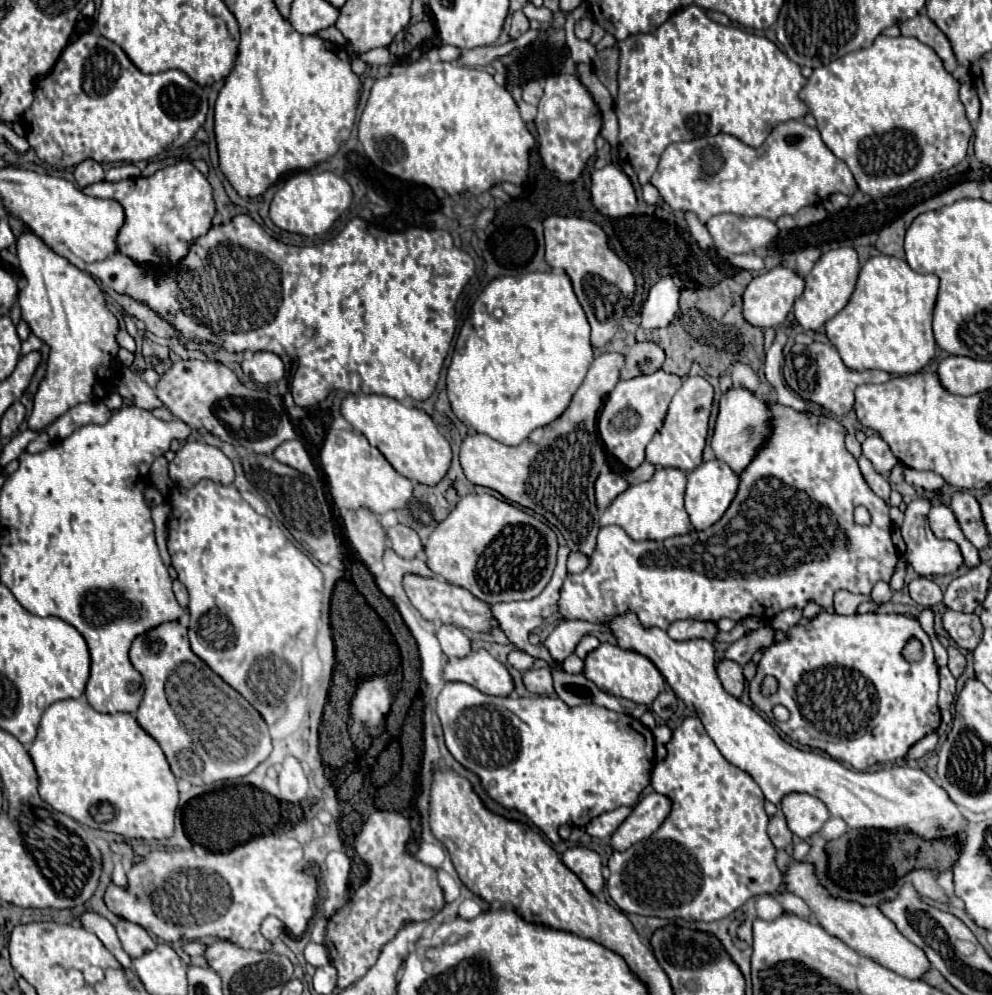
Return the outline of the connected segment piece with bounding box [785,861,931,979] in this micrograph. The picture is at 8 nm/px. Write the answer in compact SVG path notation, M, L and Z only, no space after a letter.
M793 861L789 871L785 873L785 883L787 883L787 889L791 893L805 899L805 903L817 915L819 925L827 933L845 941L859 955L869 957L875 963L879 963L879 965L883 965L883 967L887 967L887 969L891 969L897 975L907 977L907 979L921 979L925 973L931 971L931 963L927 961L927 955L923 953L923 949L919 949L917 945L911 945L911 941L907 941L907 937L903 937L903 933L899 933L899 929L895 929L893 921L887 921L887 917L883 917L883 913L877 907L863 907L859 903L831 899L825 893L825 889L819 887L811 865Z

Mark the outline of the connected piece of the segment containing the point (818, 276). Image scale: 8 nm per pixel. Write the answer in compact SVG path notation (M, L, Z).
M841 247L841 249L833 249L833 251L823 253L821 259L811 269L811 273L805 277L803 295L793 305L793 313L795 313L797 323L805 331L819 331L831 317L835 317L849 303L853 289L855 289L857 273L859 273L859 261L857 261L855 249Z

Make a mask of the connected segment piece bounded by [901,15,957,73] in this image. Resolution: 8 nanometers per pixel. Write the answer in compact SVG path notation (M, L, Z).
M917 15L913 19L907 19L905 23L901 23L901 33L905 37L917 37L921 43L929 45L943 61L945 71L953 73L957 67L957 59L951 51L949 39L941 33L941 29L927 17L927 15Z

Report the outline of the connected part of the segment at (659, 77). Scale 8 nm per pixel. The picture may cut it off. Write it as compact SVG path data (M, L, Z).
M697 5L677 11L655 33L631 35L625 41L619 41L617 47L621 51L619 99L615 101L615 115L619 121L619 163L635 185L649 183L661 153L671 143L709 137L723 131L749 147L759 147L777 123L803 119L809 111L799 99L799 91L805 85L799 65L767 37L757 37L739 27L717 25Z

